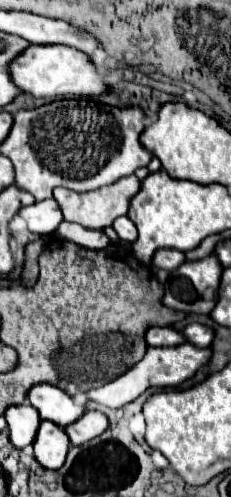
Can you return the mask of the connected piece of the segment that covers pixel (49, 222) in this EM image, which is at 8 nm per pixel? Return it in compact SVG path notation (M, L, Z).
M52 198L24 206L18 214L26 220L28 230L34 234L54 234L62 222L62 212Z

